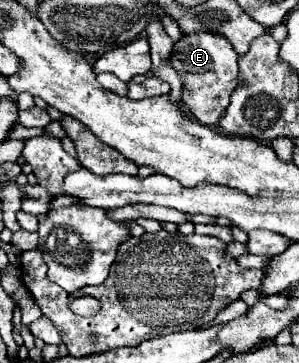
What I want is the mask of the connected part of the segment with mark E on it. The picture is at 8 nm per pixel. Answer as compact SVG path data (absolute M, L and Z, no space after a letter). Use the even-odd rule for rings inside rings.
M210 32L188 34L174 44L172 62L184 82L182 102L188 112L198 122L206 122L206 126L216 124L230 104L230 94L238 86L238 54L234 52L232 44L224 36Z

